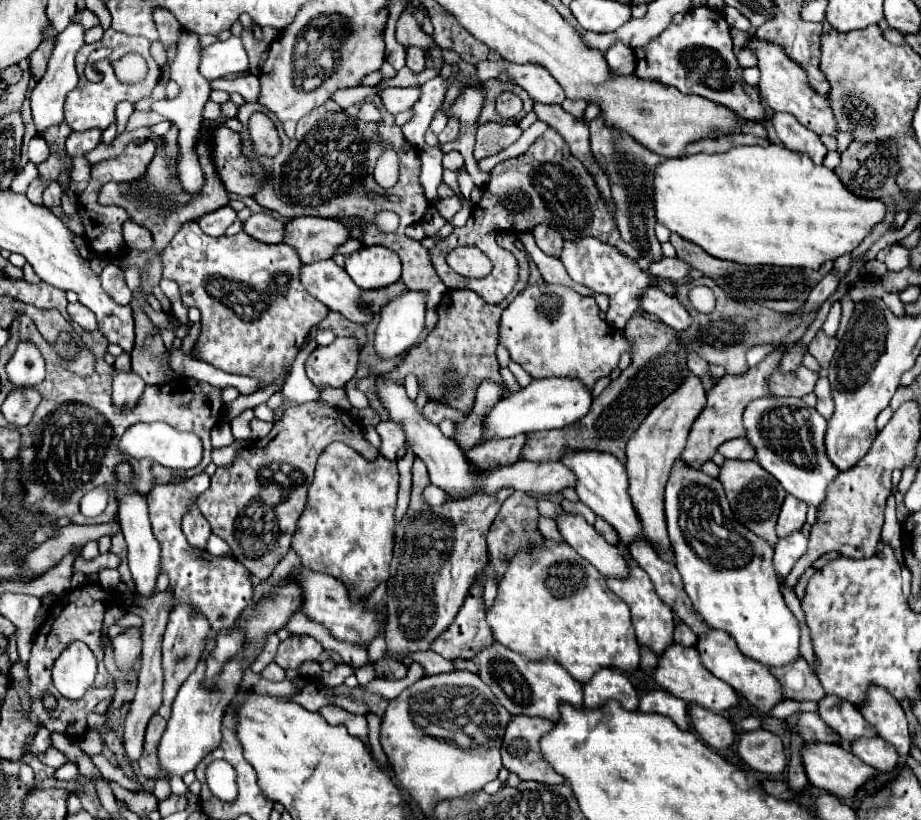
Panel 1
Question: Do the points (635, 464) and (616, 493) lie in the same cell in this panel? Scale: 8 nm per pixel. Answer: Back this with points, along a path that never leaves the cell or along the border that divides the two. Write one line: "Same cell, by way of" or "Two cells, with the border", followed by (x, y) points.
Two cells, with the border (625, 463), (628, 475), (627, 491), (630, 500), (633, 502), (634, 510), (637, 511), (638, 518), (641, 519), (642, 530), (645, 531), (647, 537)

